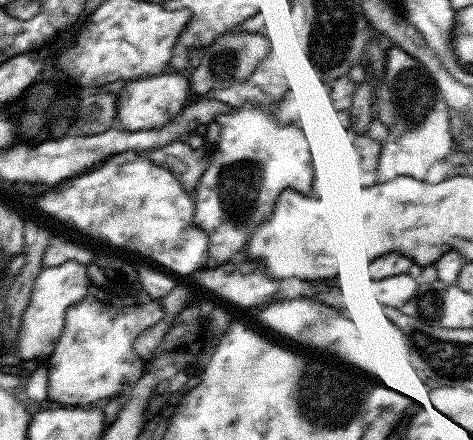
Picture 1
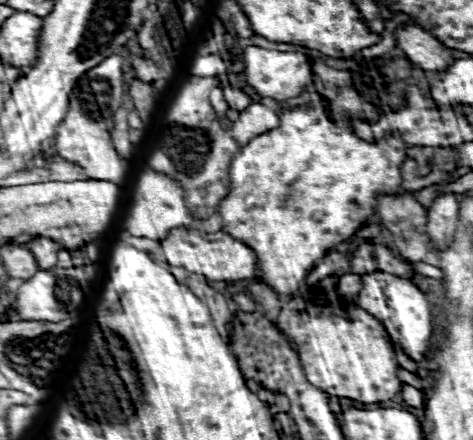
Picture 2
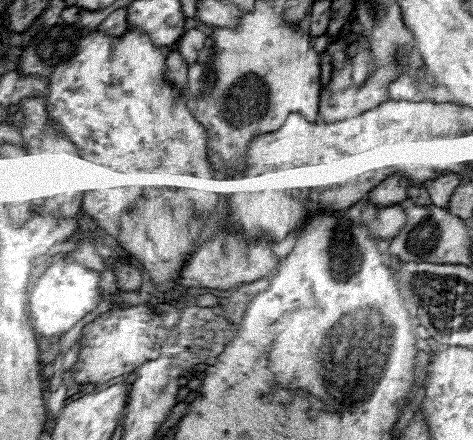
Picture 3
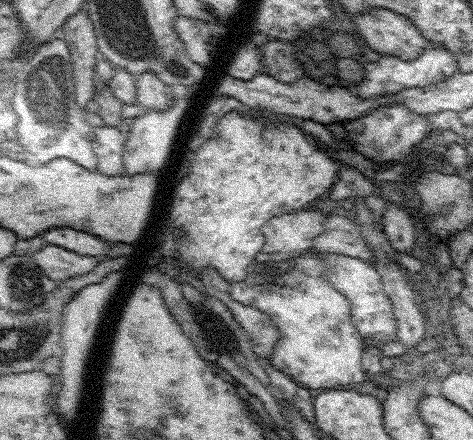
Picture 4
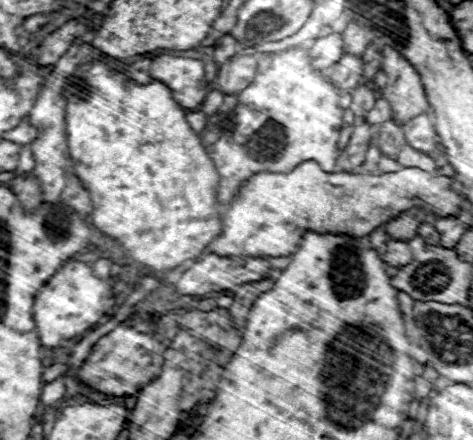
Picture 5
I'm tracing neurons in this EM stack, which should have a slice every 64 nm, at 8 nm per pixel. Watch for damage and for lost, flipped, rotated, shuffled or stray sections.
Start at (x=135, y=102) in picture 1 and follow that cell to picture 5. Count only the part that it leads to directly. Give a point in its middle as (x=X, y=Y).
(x=186, y=78)

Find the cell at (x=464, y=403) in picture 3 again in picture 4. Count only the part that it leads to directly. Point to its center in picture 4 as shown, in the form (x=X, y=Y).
(x=16, y=432)

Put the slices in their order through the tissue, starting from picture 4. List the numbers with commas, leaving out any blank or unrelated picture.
4, 1, 2, 3, 5

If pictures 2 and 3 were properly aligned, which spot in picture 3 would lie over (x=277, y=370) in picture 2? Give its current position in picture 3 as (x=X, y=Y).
(x=181, y=350)

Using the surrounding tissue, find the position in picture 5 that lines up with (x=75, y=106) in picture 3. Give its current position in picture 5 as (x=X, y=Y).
(x=91, y=151)

